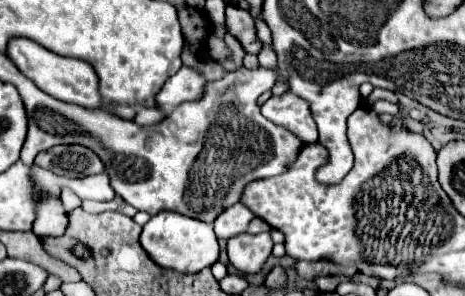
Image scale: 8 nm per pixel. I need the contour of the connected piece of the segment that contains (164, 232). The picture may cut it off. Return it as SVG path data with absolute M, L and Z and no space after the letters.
M159 212L153 216L139 236L139 242L145 252L149 252L151 260L167 270L195 274L207 266L213 266L219 260L219 244L211 224L193 220L189 216L181 216L175 212Z

